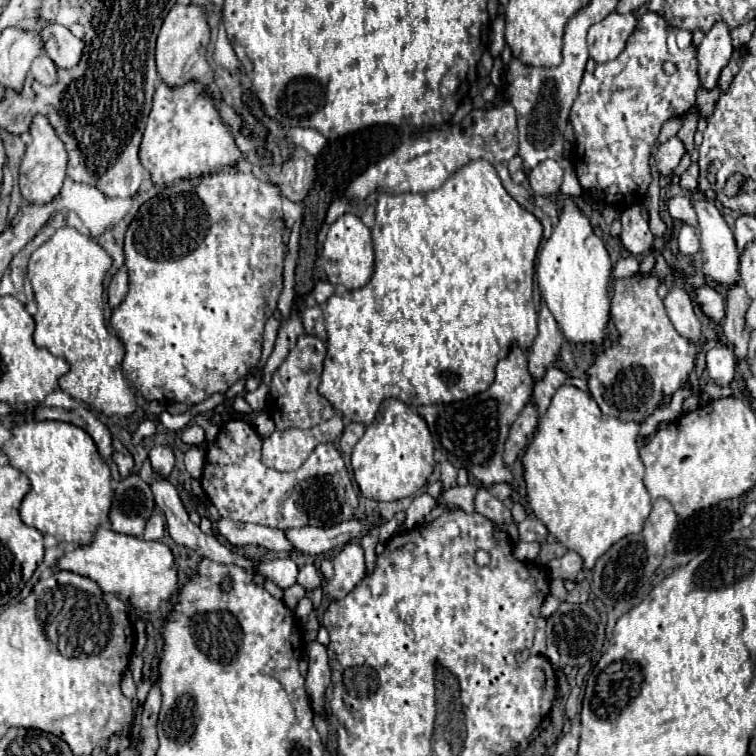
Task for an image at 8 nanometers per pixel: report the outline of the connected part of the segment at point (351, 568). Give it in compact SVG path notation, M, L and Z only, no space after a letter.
M347 543L333 559L335 575L327 583L327 595L331 599L343 599L363 577L365 557L359 543Z

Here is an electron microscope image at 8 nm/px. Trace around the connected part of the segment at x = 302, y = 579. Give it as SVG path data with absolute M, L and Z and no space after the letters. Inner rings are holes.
M307 563L307 565L299 567L297 583L299 583L299 585L303 585L307 591L311 591L311 589L319 587L319 585L321 585L321 581L323 581L323 577L321 577L321 573L319 573L319 569L317 569L315 565Z

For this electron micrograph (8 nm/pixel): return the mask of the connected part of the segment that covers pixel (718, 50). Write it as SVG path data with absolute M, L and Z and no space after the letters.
M715 23L709 33L705 33L703 43L697 49L697 75L703 89L715 89L721 69L729 63L733 53L729 29L725 23Z

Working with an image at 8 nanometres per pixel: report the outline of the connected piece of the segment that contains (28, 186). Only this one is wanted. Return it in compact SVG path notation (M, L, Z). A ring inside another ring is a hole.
M43 115L33 117L29 133L33 135L33 143L27 147L21 167L19 167L19 189L21 189L21 195L25 201L35 203L35 205L45 205L45 203L51 203L63 187L65 167L67 167L67 151Z

